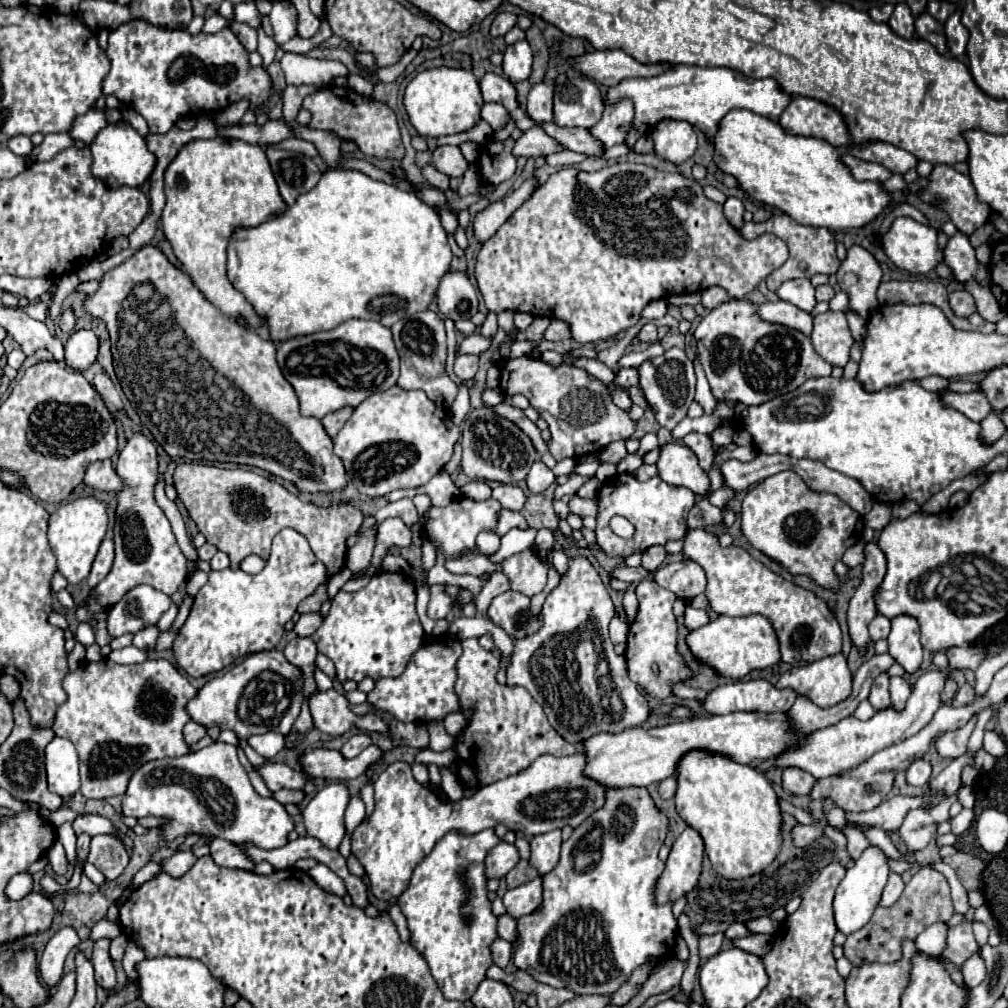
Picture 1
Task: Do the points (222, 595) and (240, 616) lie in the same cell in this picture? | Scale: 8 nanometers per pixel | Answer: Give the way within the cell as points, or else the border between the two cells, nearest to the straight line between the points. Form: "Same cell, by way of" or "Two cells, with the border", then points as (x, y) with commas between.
Same cell, by way of (235, 604)

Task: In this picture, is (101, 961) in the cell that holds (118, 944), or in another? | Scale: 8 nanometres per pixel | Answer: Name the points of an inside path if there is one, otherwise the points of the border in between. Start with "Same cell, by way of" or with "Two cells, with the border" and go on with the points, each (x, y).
Two cells, with the border (111, 941), (109, 953), (113, 961)

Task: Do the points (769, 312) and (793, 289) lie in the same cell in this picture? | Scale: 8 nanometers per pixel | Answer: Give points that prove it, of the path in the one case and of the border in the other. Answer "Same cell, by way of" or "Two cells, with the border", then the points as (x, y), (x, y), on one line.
Two cells, with the border (779, 299), (790, 302), (796, 308), (810, 313)

